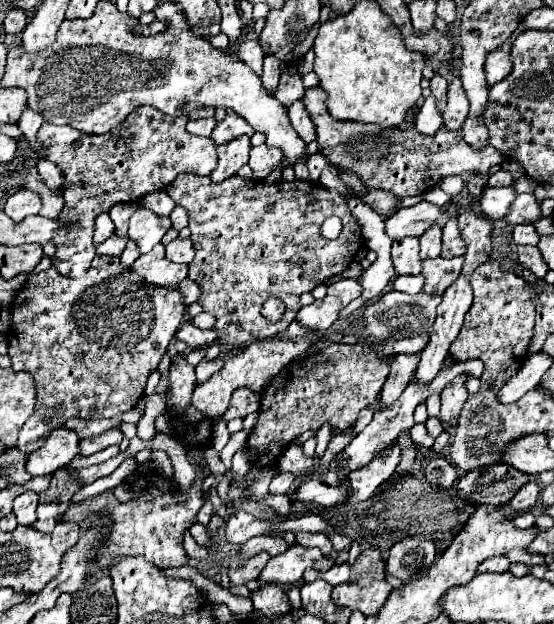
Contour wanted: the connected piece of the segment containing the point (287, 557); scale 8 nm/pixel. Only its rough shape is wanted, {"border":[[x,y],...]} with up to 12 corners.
{"border":[[293,545],[273,557],[261,583],[293,585],[305,569],[327,571],[335,559],[319,549]]}

